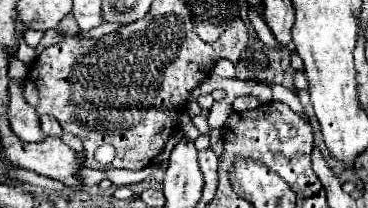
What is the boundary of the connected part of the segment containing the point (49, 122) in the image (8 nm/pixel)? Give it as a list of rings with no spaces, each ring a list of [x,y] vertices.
[[[40,116],[40,130],[42,130],[46,136],[60,136],[60,134],[62,134],[62,128],[60,128],[60,124],[56,122],[54,116]]]

